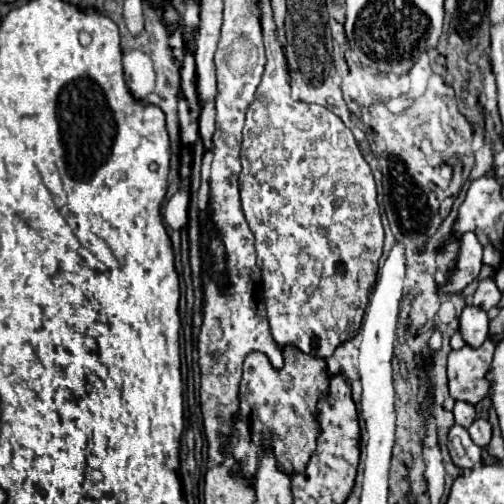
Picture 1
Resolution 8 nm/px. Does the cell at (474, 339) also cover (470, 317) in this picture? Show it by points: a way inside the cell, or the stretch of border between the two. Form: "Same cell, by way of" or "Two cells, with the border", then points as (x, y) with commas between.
Same cell, by way of (472, 339)

